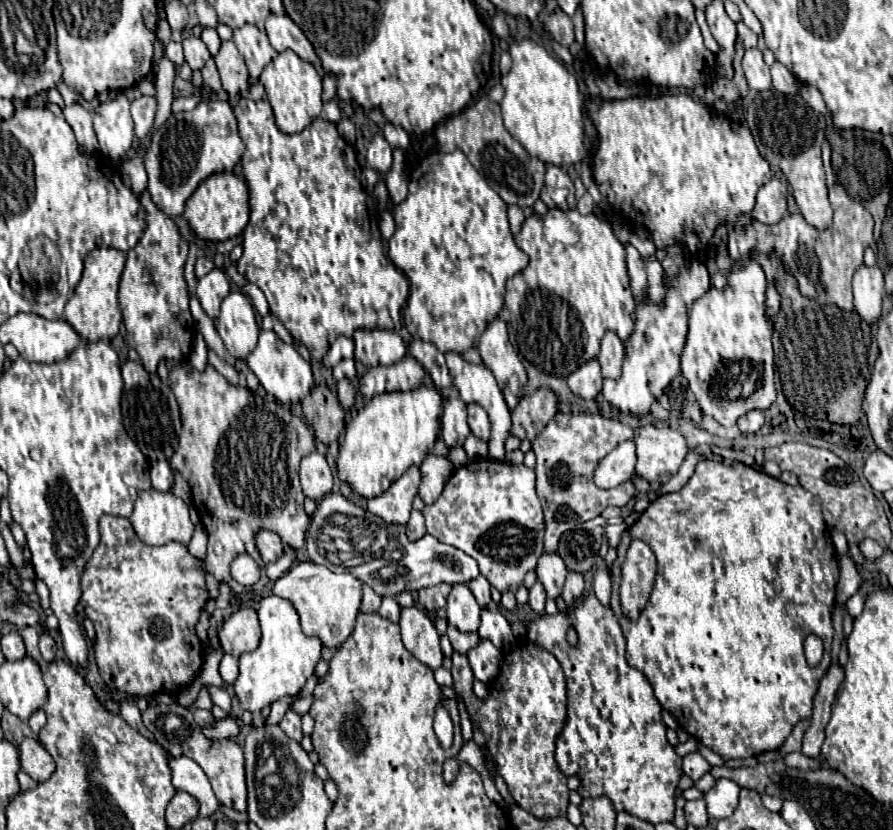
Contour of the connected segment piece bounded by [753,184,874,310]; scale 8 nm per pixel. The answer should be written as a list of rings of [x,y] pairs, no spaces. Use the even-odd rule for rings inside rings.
[[[835,184],[829,190],[829,200],[831,206],[835,206],[835,218],[823,232],[811,228],[799,212],[787,214],[775,226],[753,222],[757,232],[755,250],[761,254],[779,252],[779,258],[787,266],[787,272],[797,280],[799,292],[805,298],[819,304],[837,304],[843,310],[853,310],[851,276],[859,266],[863,266],[863,250],[869,247],[869,242],[874,242],[874,220],[861,202],[847,196],[841,184]]]

